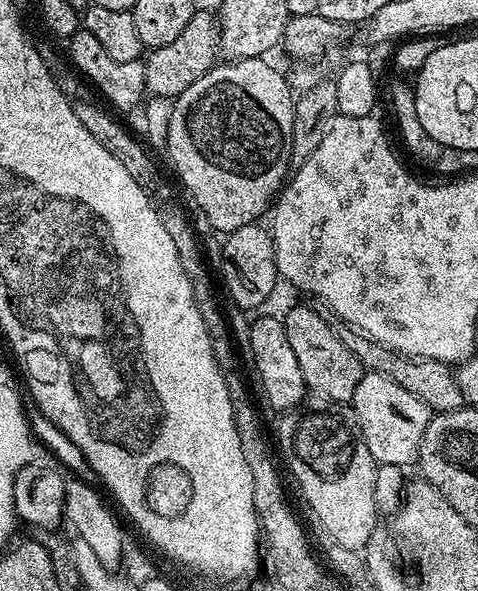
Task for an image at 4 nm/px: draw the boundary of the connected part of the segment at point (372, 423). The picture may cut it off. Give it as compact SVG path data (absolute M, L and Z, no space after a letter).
M364 372L361 383L357 383L357 391L350 401L355 410L365 447L369 447L369 455L373 455L375 464L395 464L402 467L414 466L419 460L421 439L425 439L425 427L429 427L433 411L417 395L409 395L405 387L393 383L380 373Z

